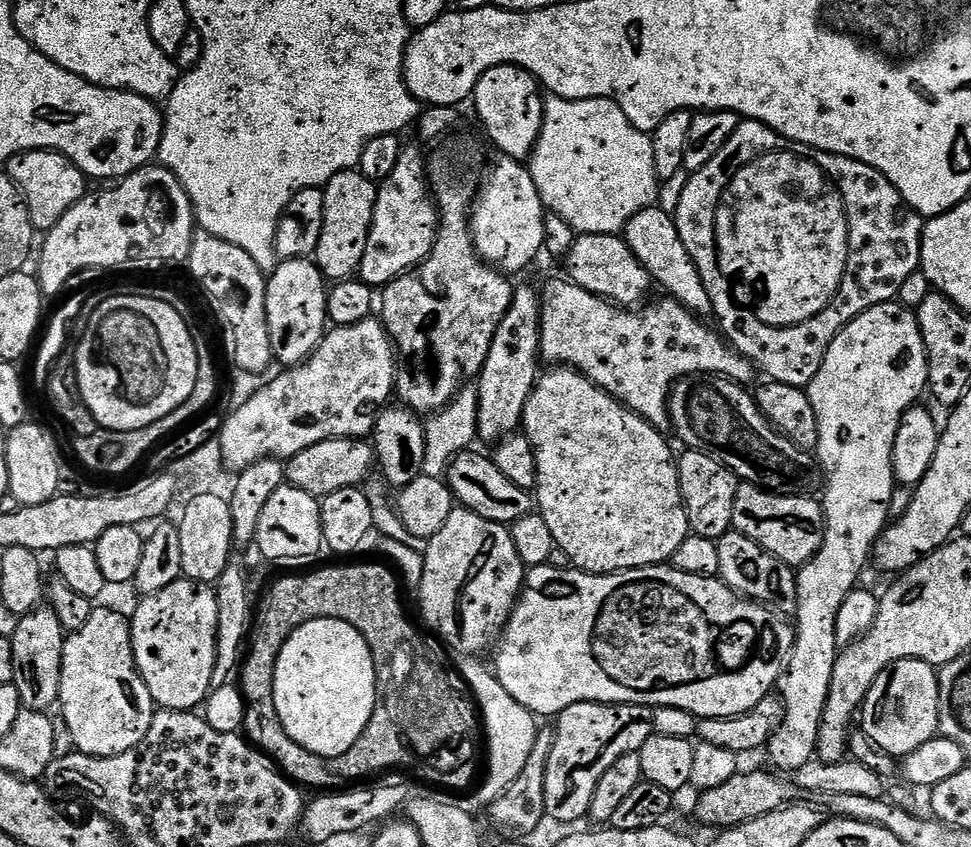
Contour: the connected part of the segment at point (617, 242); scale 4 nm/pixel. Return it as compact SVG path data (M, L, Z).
M577 235L571 250L568 251L566 263L568 263L566 276L571 283L617 306L636 306L632 304L638 303L647 294L648 287L653 287L654 284L642 262L638 262L628 243L619 235Z

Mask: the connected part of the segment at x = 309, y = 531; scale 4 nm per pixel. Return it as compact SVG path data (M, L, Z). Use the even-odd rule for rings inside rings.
M285 486L274 490L270 494L270 502L262 506L262 518L258 518L258 530L254 541L255 547L260 547L260 552L268 560L304 560L312 556L316 551L321 551L324 542L322 534L322 522L320 521L320 500L317 497L306 494L306 490L298 490L291 486Z

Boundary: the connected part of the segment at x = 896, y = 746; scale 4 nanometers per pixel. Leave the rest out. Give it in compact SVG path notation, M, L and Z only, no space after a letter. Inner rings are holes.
M902 659L892 663L875 679L868 691L860 711L861 722L861 731L873 739L880 749L897 758L908 756L922 746L923 742L932 740L937 735L940 724L940 681L937 669L920 659Z

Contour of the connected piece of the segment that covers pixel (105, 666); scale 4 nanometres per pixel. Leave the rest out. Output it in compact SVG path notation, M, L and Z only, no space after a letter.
M93 607L90 622L65 639L59 710L72 739L71 747L83 756L122 754L146 738L154 705L150 690L136 669L132 625L127 615L112 608Z

